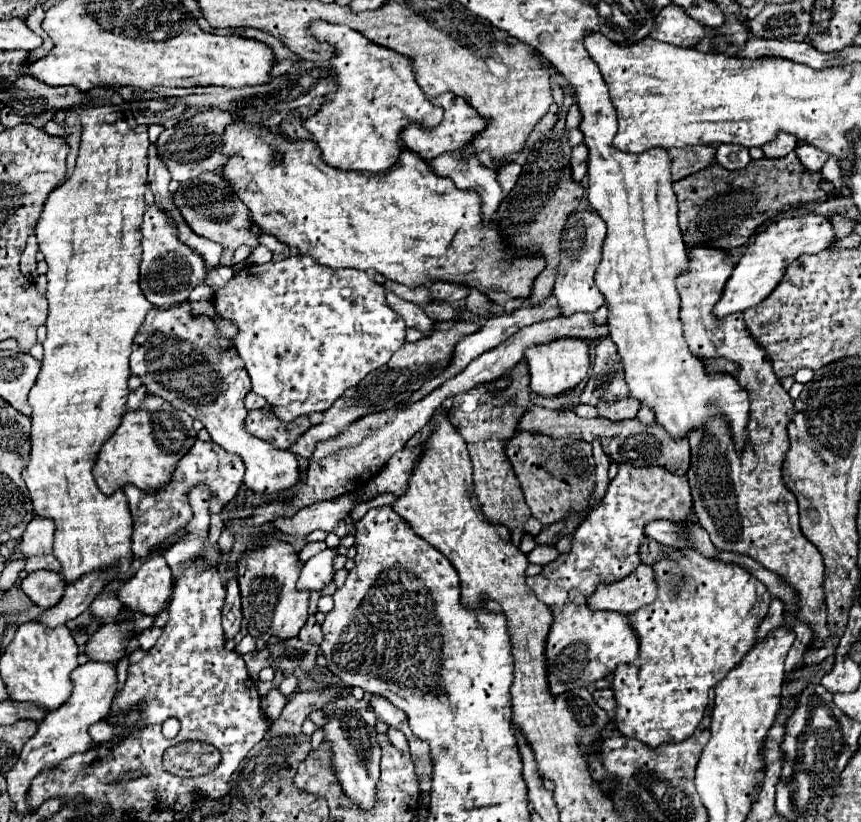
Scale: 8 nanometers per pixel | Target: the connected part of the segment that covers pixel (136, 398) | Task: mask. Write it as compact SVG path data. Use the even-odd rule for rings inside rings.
M141 385L135 391L130 391L131 393L127 397L127 407L132 410L137 410L141 406L141 402L145 397L147 390L144 385Z

